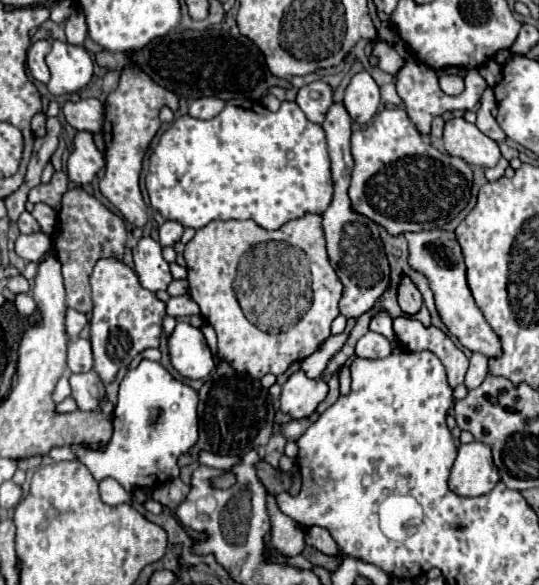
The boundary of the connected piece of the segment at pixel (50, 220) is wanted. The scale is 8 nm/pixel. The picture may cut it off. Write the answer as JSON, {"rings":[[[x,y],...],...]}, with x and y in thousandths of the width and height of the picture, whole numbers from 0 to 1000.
{"rings":[[[67,347],[59,368],[74,381],[74,391],[85,402],[96,402],[100,398],[100,391],[104,391],[104,364],[100,364],[96,354],[89,354],[85,347]]]}

